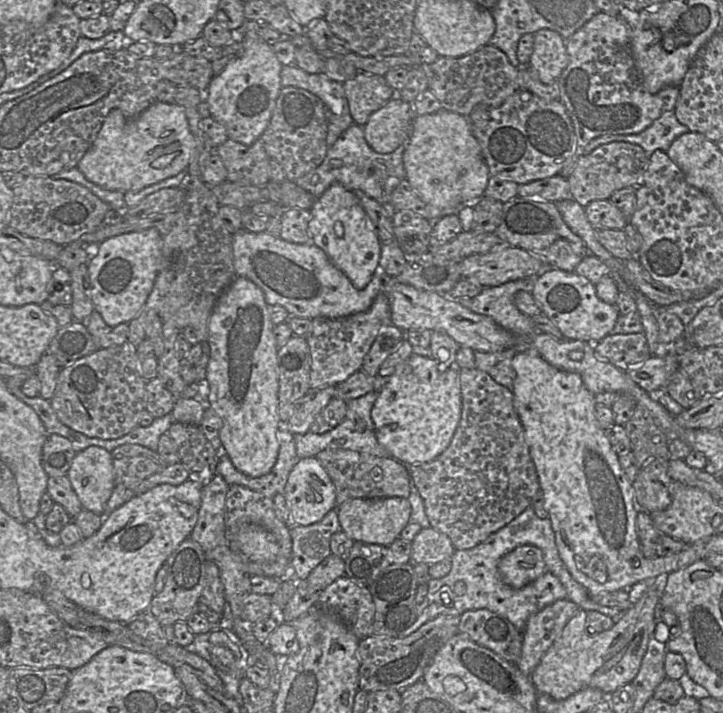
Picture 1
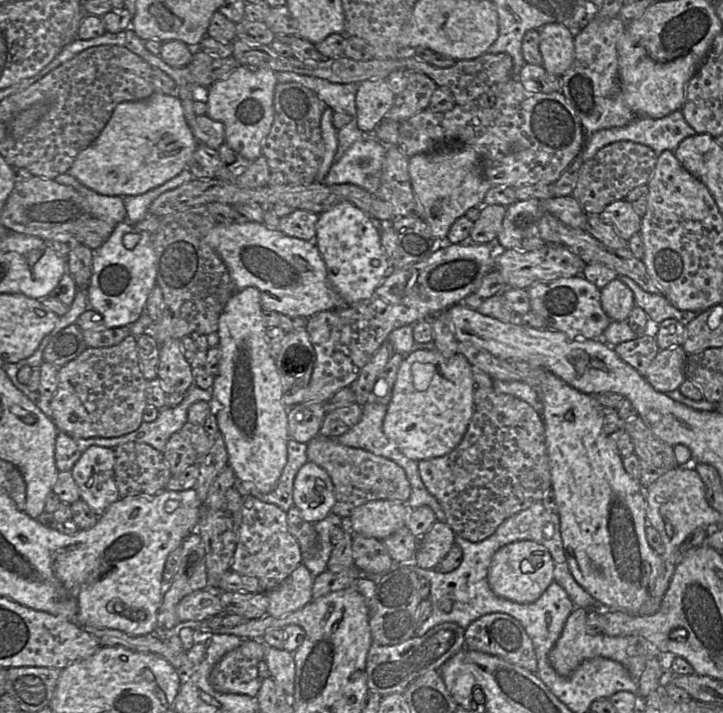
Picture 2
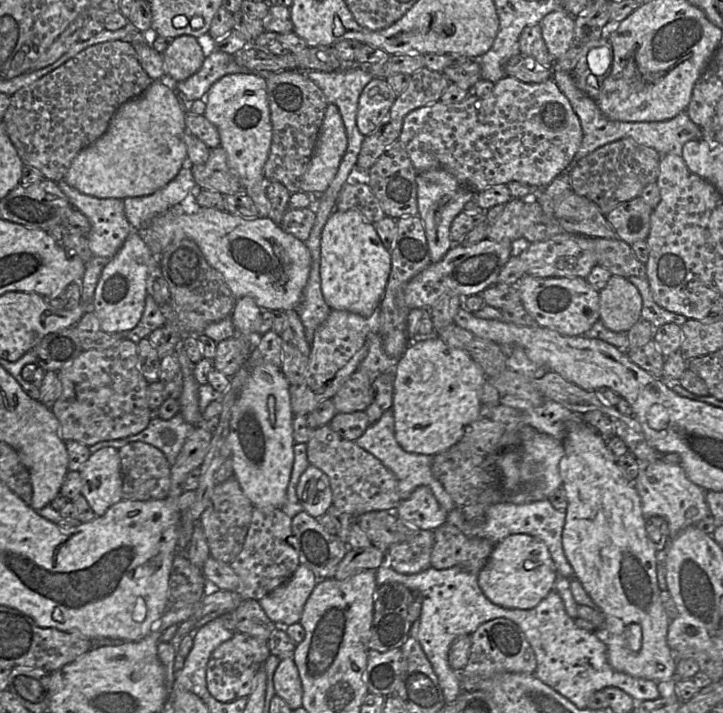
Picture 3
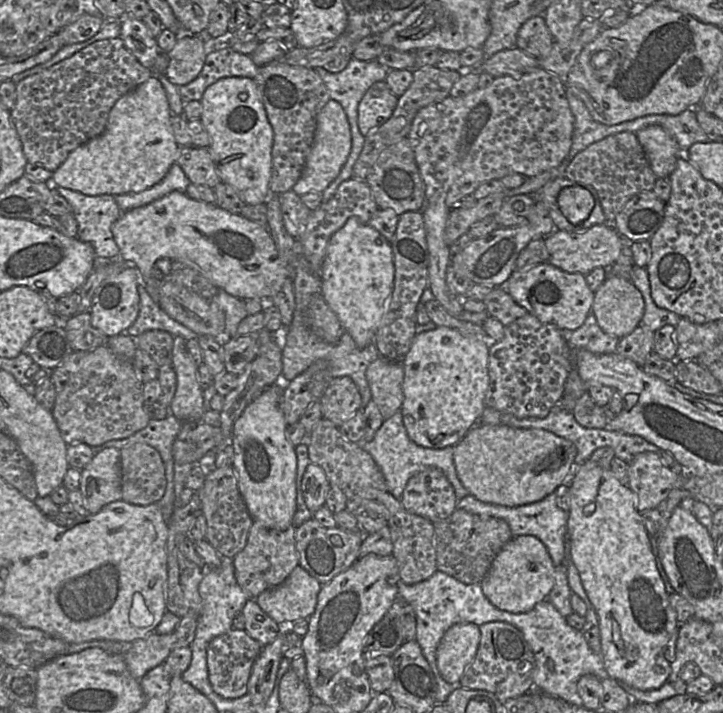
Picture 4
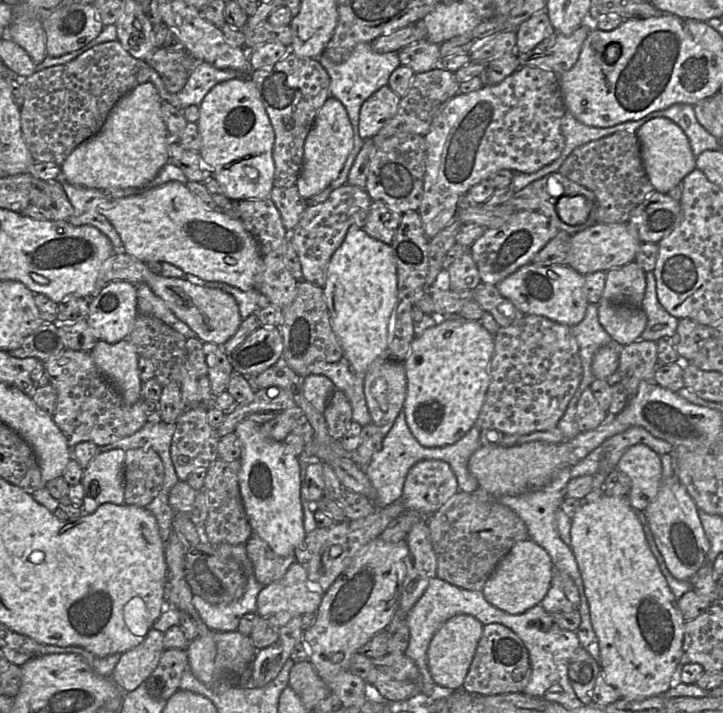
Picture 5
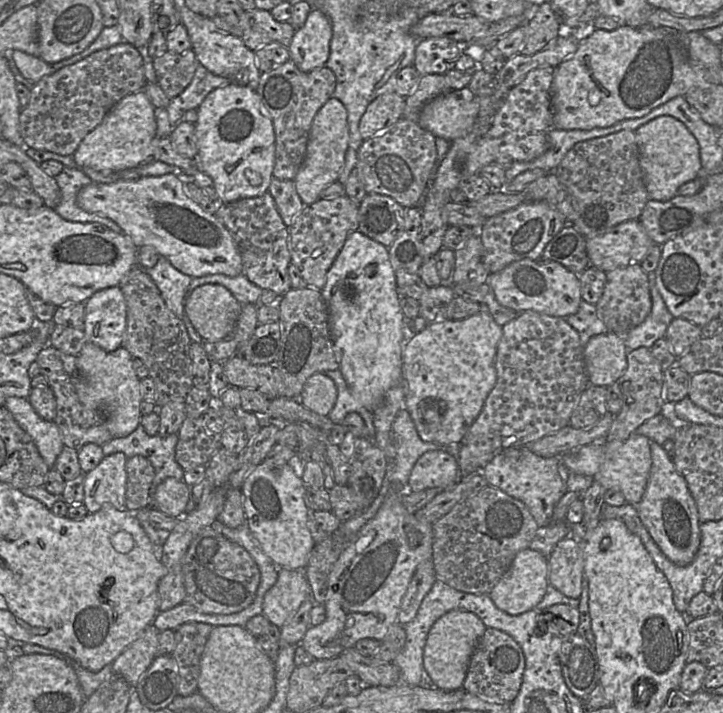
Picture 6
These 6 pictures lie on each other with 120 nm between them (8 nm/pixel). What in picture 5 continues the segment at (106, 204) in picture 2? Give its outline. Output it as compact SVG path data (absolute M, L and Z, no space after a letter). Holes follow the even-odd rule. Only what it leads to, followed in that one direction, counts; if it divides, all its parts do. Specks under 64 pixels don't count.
M61 176L56 179L73 207L68 222L73 226L91 225L107 236L115 251L122 251L122 241L109 220L99 212L99 205L111 197L107 191L72 185Z

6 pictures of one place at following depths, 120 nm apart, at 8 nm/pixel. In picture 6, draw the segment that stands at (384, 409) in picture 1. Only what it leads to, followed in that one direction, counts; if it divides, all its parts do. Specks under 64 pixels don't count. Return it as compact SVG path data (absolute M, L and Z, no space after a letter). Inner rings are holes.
M479 312L465 319L445 319L429 323L403 348L404 408L410 414L420 438L434 444L459 443L480 414L497 382L496 354L502 326L492 316Z

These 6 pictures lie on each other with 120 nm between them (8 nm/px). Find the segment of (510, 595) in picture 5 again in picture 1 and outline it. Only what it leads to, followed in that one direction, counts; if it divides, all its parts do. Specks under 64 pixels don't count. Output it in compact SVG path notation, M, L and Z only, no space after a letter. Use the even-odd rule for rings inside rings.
M522 545L503 556L498 564L505 584L520 589L547 571L542 551L534 545Z

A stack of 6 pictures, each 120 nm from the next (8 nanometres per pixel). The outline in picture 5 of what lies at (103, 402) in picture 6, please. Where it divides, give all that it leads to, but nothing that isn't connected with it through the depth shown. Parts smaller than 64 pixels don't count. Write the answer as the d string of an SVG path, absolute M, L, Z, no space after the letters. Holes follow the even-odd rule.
M128 339L110 344L98 340L90 351L101 374L115 387L127 405L142 398L136 347Z

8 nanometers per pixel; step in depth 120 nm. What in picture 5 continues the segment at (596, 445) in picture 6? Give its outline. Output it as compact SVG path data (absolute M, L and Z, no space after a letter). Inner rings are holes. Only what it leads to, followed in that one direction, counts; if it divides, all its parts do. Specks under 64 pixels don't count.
M635 444L625 451L616 468L625 473L631 481L631 488L627 496L630 506L635 511L644 511L656 497L661 485L662 462L660 455L645 444Z

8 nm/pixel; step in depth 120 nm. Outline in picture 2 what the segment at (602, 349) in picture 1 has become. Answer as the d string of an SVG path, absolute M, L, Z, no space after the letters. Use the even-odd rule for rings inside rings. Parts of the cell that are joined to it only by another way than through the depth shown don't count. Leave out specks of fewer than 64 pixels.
M651 334L638 336L633 340L619 343L613 348L623 361L633 366L642 375L660 350L655 337Z

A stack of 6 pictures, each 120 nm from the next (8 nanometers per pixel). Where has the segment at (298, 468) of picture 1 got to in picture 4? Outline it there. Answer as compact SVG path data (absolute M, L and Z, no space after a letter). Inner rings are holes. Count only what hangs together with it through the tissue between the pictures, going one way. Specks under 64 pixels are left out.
M310 463L303 475L301 488L305 504L312 513L325 505L330 487L323 469Z

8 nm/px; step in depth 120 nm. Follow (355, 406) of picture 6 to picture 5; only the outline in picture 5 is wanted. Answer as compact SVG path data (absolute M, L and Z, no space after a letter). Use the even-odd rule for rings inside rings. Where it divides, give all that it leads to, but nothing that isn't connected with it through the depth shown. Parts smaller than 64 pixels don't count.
M345 357L335 363L312 363L306 368L305 377L312 374L328 377L335 388L346 395L352 407L353 421L362 427L372 422L364 392L364 375L354 372Z

